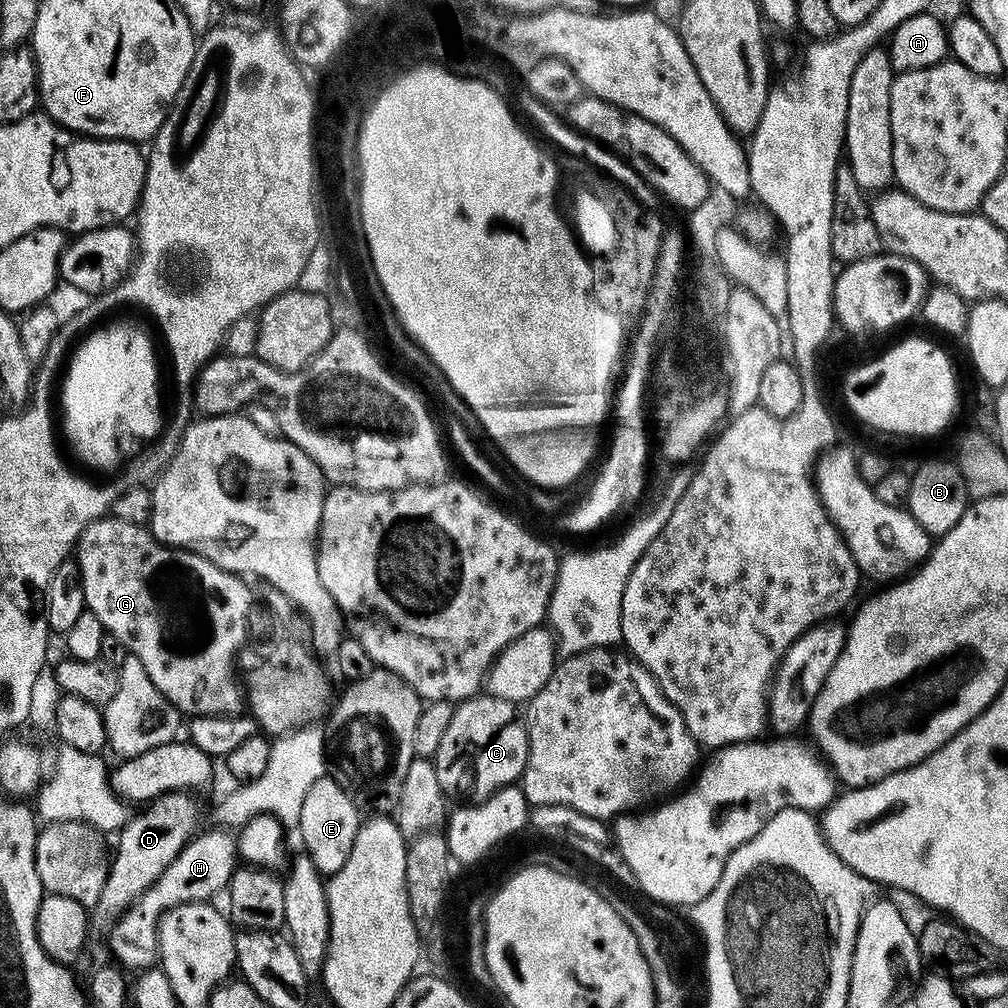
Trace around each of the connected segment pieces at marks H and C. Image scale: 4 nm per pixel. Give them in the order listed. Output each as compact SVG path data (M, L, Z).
M210 828L210 831L201 834L195 835L184 845L178 857L166 866L159 878L109 929L106 936L108 946L121 967L132 968L134 972L155 967L160 952L157 926L160 925L163 915L178 905L209 901L214 898L214 894L229 885L238 866L237 839L222 828Z
M487 694L471 696L453 707L450 726L446 726L446 734L442 734L442 742L438 742L434 757L438 786L442 786L445 797L452 799L453 796L463 802L488 800L498 790L513 787L523 777L527 761L528 725L521 709L509 700Z

